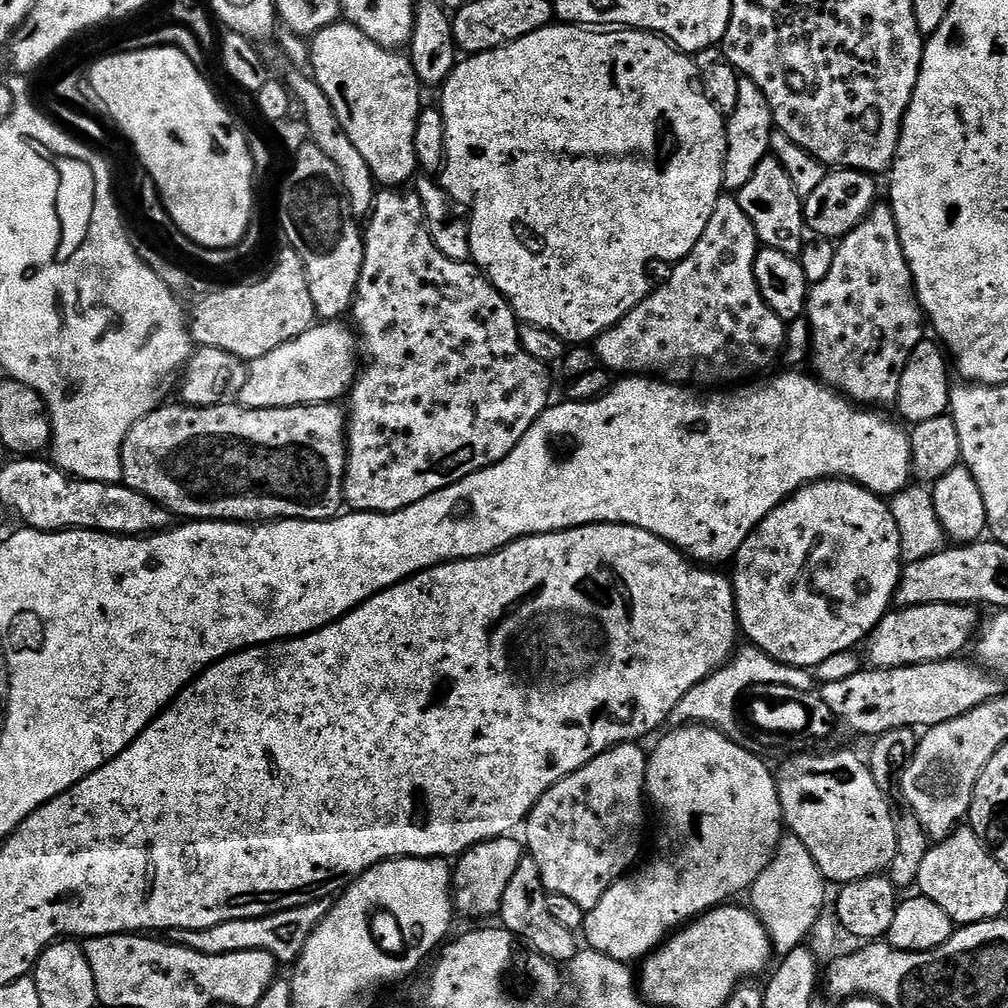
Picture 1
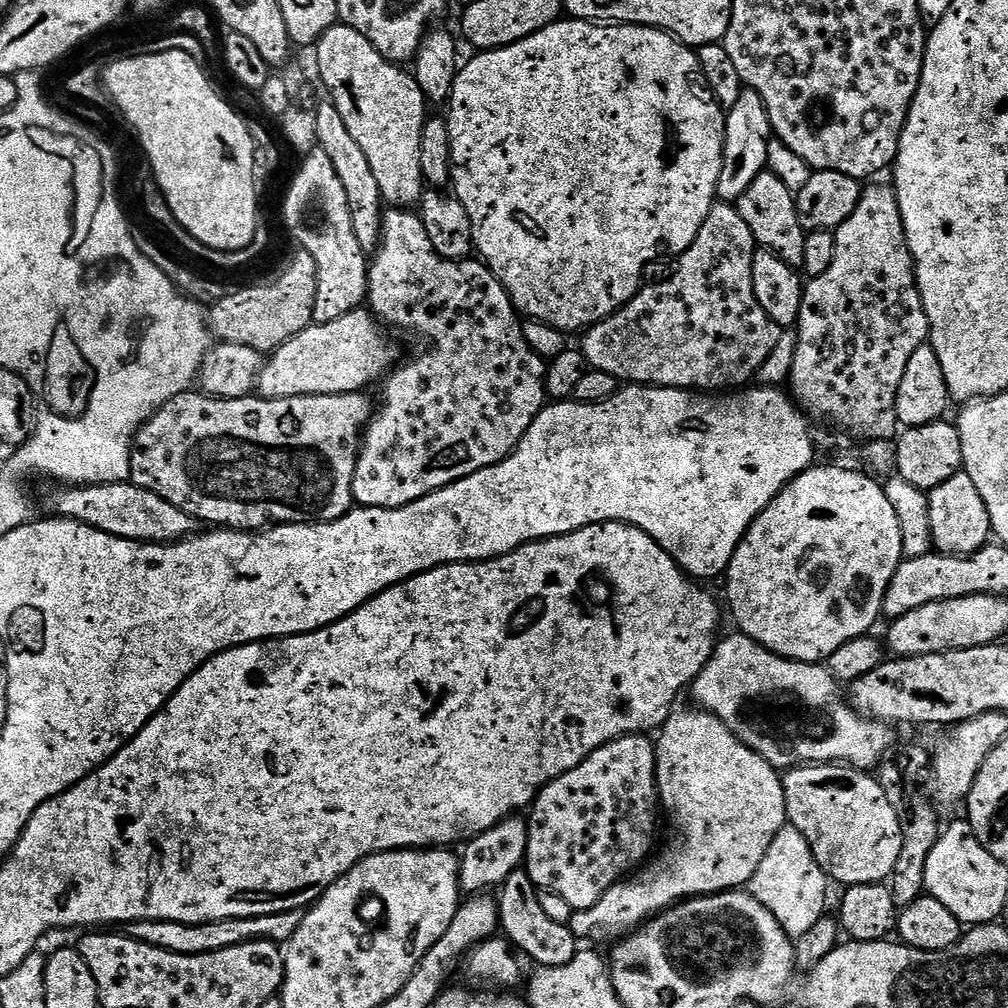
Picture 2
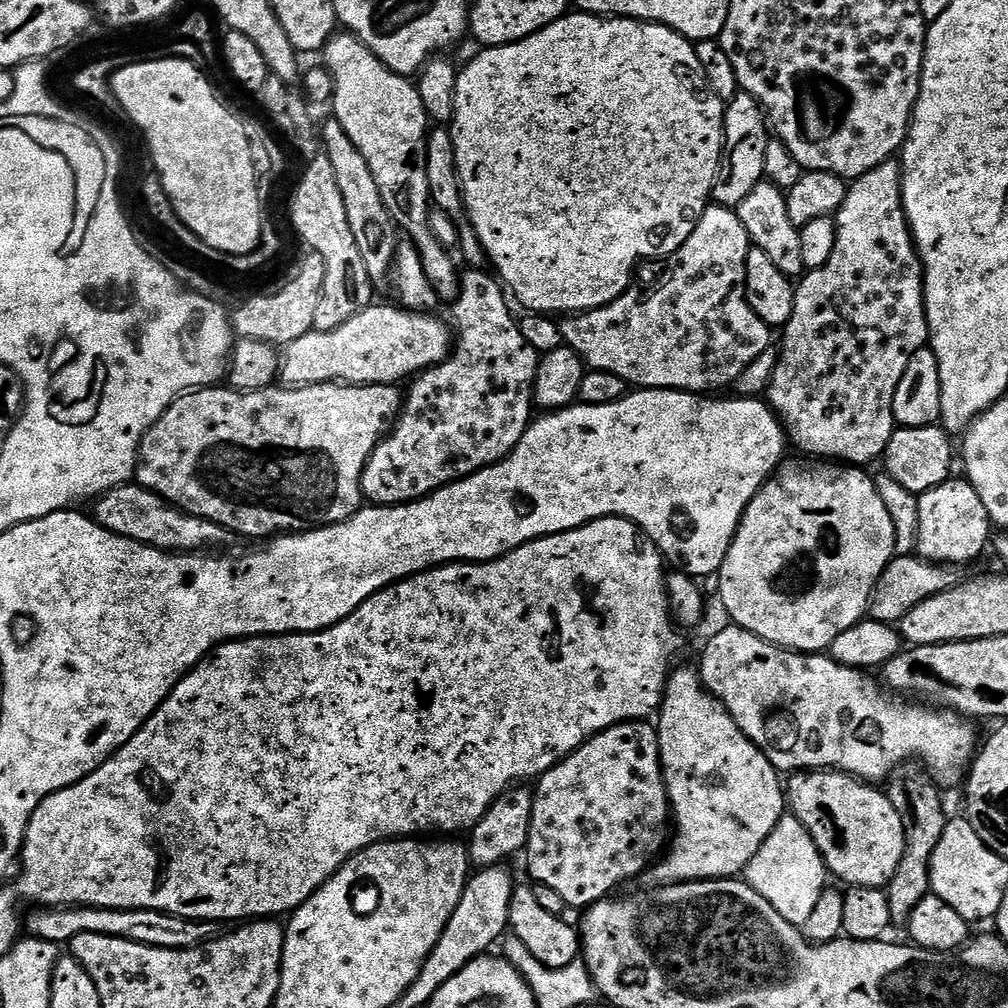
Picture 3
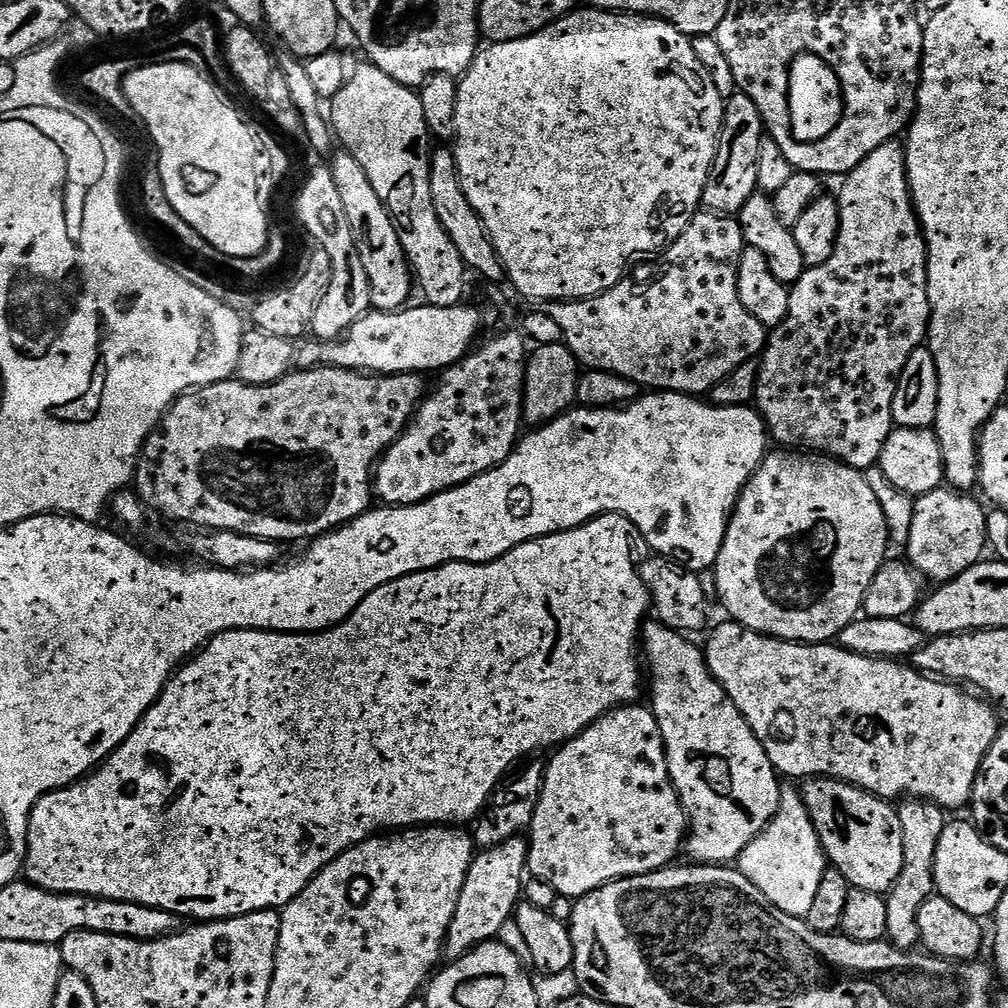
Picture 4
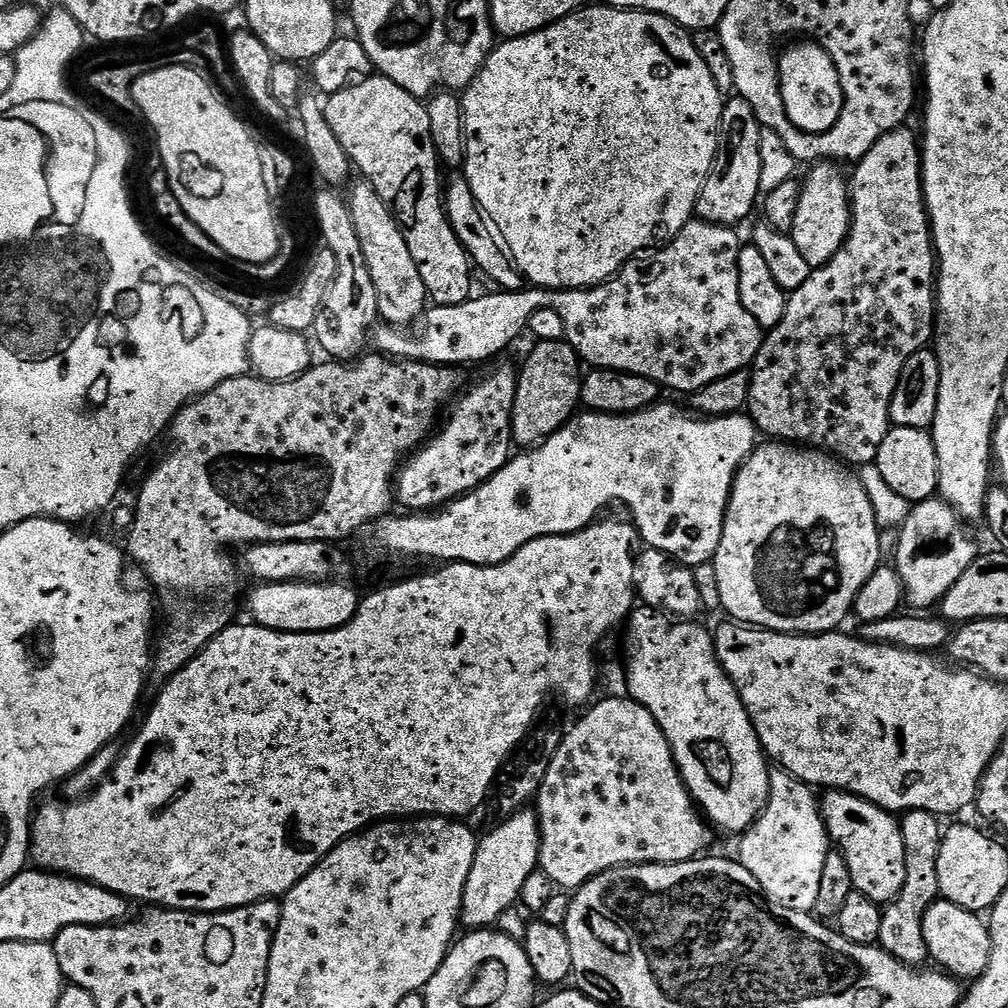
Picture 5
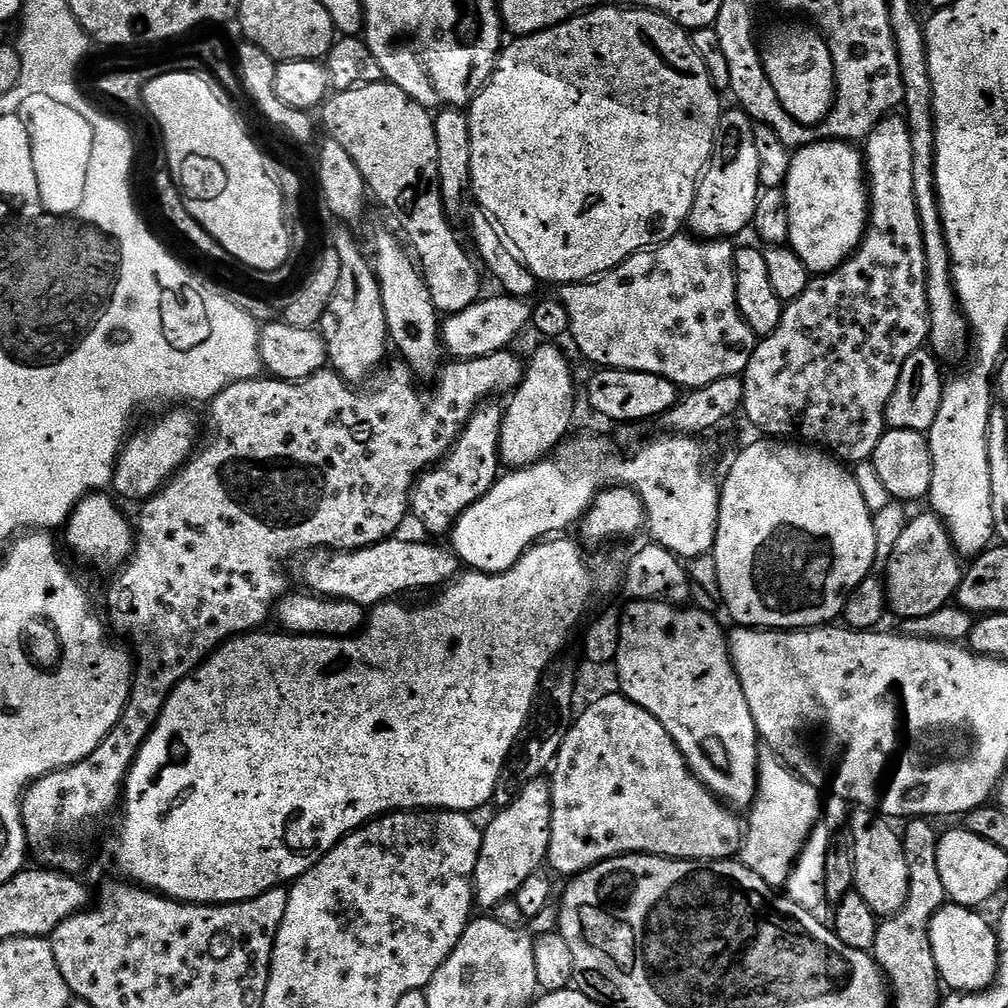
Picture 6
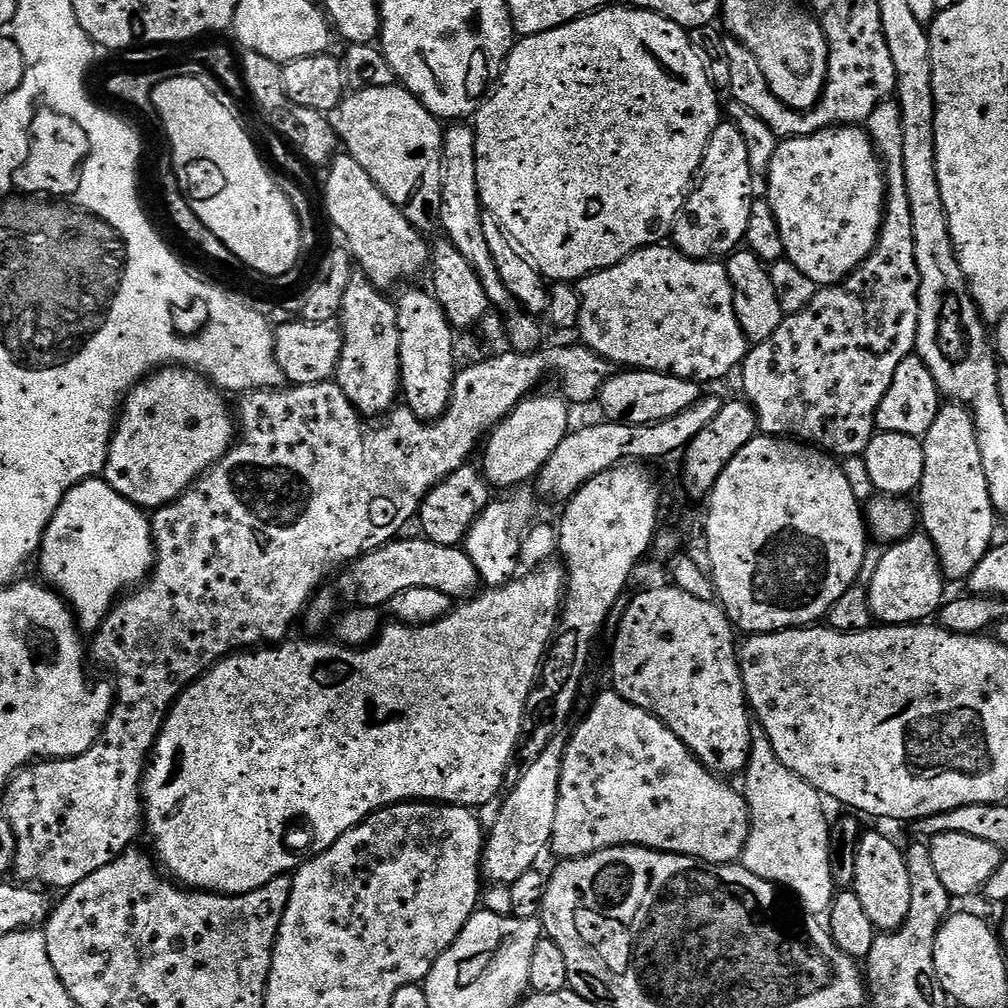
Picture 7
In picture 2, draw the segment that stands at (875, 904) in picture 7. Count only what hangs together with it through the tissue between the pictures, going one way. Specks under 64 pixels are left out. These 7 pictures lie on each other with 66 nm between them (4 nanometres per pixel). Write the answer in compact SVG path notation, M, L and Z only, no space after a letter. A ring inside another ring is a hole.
M833 762L831 764L805 764L803 766L790 768L783 773L782 779L784 782L784 797L786 798L788 824L799 830L802 834L802 838L806 838L806 842L810 846L814 858L824 867L825 873L827 873L835 883L837 880L838 883L844 884L843 886L851 886L853 884L878 884L887 881L889 877L891 877L892 871L894 870L894 862L898 862L898 854L902 854L900 816L894 810L894 806L890 806L890 798L886 798L880 781L875 775L846 764Z

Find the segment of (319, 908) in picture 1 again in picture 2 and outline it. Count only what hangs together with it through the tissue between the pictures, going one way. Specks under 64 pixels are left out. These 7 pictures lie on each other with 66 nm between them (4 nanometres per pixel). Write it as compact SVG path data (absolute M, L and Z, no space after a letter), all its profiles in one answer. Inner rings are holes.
M298 911L250 918L226 918L201 924L183 924L169 920L137 920L135 924L127 925L126 932L138 942L162 950L170 950L174 954L210 954L251 940L270 940L273 944L287 945L288 940L298 930L298 926L302 926L303 917L304 912Z

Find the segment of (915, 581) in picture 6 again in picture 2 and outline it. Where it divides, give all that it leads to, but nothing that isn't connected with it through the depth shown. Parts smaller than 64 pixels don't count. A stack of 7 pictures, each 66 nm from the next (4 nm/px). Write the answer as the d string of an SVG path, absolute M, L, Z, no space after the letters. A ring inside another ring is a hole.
M963 470L928 493L928 514L932 547L937 553L946 556L969 556L985 547L992 536L986 502L982 502L982 494L978 494L974 482L970 482Z

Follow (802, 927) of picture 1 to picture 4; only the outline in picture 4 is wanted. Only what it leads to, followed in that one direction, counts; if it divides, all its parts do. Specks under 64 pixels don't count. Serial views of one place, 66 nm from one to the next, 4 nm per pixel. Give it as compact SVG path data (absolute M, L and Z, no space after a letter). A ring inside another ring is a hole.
M788 786L781 787L780 808L774 818L761 830L758 838L742 852L738 867L778 910L791 916L807 918L810 906L818 895L818 884L826 867L824 848L816 833L814 822L804 804L803 795Z

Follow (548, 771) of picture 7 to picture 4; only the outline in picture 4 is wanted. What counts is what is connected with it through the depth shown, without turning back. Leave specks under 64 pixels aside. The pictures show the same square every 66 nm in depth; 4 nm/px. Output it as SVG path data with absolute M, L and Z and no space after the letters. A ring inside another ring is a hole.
M524 838L507 840L497 848L477 851L472 857L472 865L466 874L454 918L448 927L442 953L445 961L460 960L479 944L487 944L499 937L502 926L513 919L521 903L528 872L528 841Z

